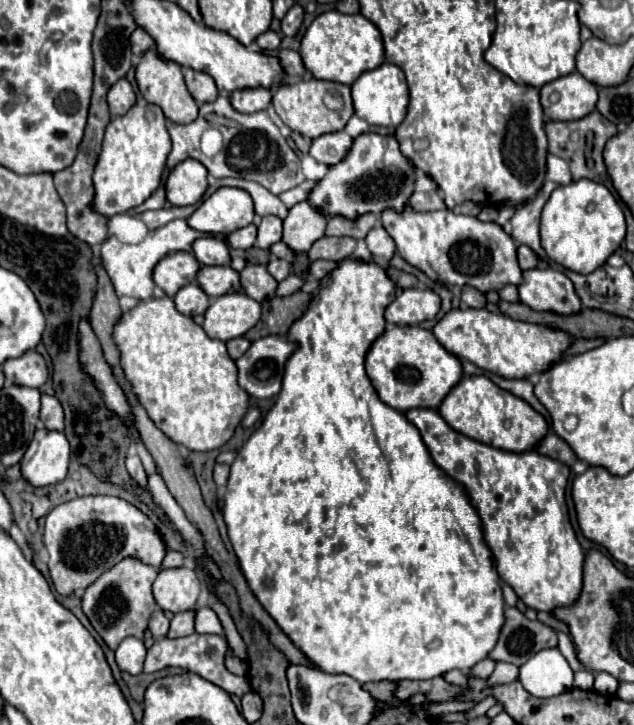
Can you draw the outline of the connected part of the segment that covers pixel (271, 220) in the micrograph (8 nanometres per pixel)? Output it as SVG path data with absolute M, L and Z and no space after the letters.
M264 216L258 222L258 240L256 246L270 248L282 240L282 220L278 216Z

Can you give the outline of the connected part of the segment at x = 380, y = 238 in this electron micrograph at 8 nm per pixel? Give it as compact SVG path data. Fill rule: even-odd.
M380 222L374 224L374 228L366 234L364 238L372 258L378 262L378 264L388 264L388 260L392 258L392 254L396 252L396 244L394 240L390 238L390 234L384 230L384 226Z

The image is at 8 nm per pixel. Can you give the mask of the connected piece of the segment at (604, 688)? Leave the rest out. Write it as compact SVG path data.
M598 672L596 674L596 682L594 682L594 690L604 694L604 696L612 696L618 688L618 680L614 676L608 676L606 672Z

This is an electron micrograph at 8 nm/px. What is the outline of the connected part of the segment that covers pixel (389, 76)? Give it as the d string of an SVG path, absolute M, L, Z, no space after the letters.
M384 62L376 70L364 72L352 84L352 100L354 100L354 114L358 118L362 118L362 120L366 120L368 124L374 124L374 126L396 128L406 118L408 102L410 102L406 76L398 66L394 66L390 62Z

